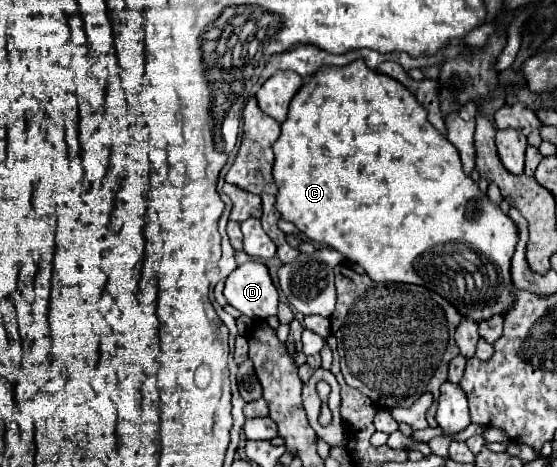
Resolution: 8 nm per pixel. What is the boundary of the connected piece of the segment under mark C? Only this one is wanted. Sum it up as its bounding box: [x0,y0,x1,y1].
[273,59,519,323]

